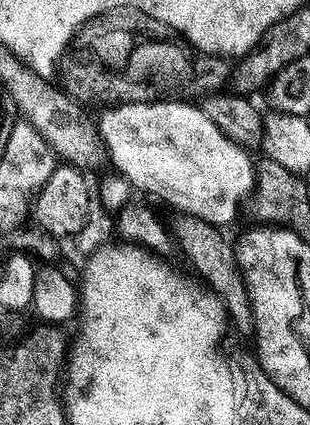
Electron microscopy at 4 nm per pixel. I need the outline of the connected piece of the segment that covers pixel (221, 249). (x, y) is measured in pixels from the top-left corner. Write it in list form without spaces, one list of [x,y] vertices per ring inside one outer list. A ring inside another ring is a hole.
[[[177,215],[173,221],[173,229],[171,225],[171,237],[181,244],[186,259],[198,269],[196,272],[200,278],[212,286],[225,302],[226,312],[230,316],[232,326],[235,329],[237,327],[239,332],[249,335],[253,331],[253,312],[247,295],[247,287],[243,283],[241,272],[237,266],[237,254],[234,246],[221,233],[224,232],[218,226],[190,215]]]

